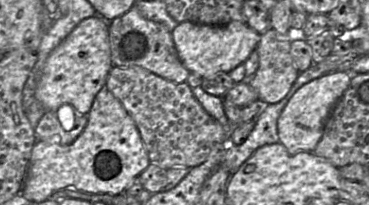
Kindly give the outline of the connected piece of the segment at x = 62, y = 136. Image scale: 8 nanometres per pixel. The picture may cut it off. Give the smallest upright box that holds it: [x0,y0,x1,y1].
[35,110,87,144]

